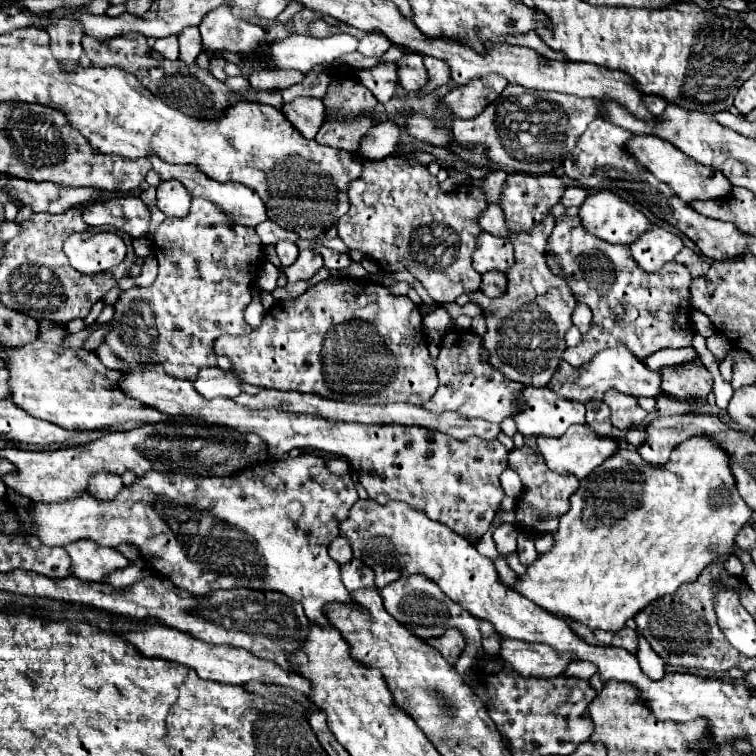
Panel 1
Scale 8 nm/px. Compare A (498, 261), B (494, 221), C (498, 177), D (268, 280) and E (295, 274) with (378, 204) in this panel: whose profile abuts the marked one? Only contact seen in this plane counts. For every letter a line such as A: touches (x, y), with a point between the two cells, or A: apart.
A: touches (472, 254)
B: touches (477, 215)
C: touches (483, 194)
D: apart
E: apart

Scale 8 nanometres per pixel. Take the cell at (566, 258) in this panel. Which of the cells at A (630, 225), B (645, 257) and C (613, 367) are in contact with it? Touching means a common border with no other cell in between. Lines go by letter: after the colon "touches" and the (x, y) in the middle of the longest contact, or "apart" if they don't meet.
A: touches (596, 236)
B: touches (640, 265)
C: touches (600, 351)

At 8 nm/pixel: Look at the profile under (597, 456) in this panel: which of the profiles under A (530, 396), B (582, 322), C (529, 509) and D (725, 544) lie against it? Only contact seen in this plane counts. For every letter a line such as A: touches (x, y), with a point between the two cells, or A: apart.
A: touches (563, 433)
B: apart
C: touches (556, 471)
D: touches (600, 466)

